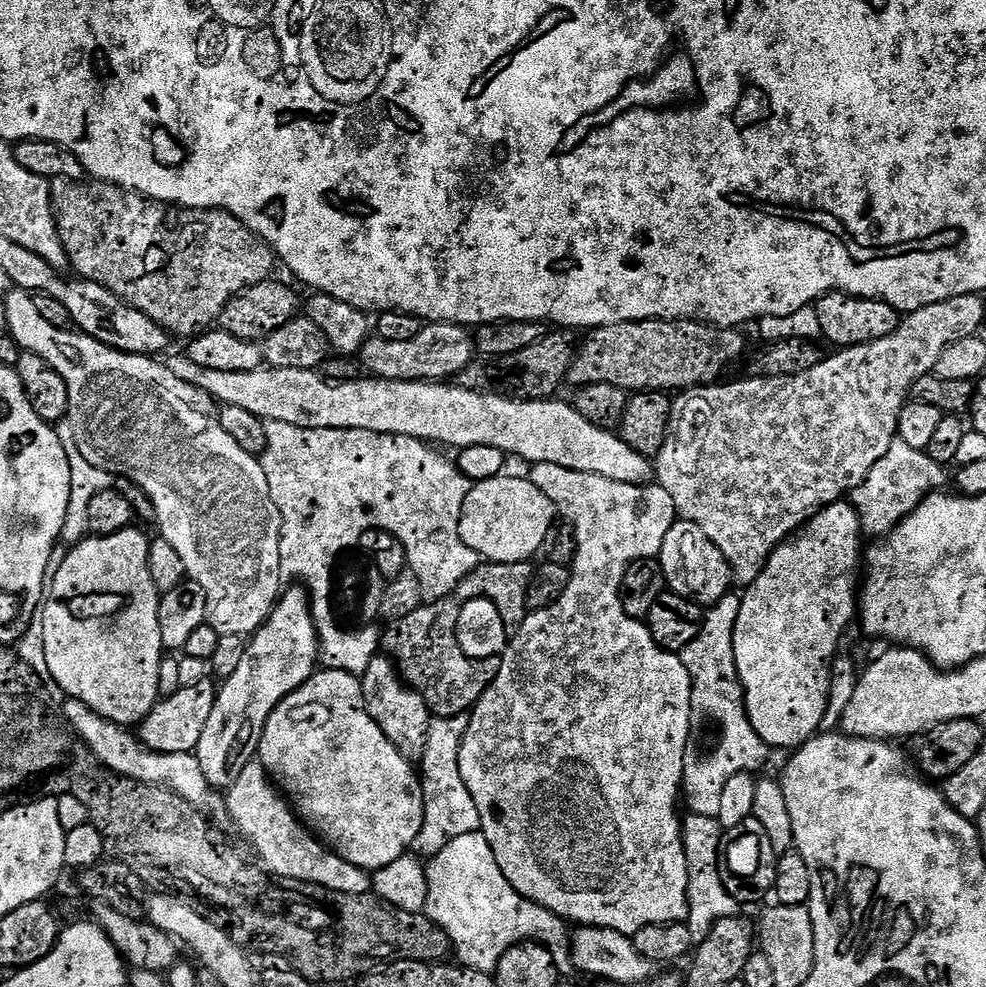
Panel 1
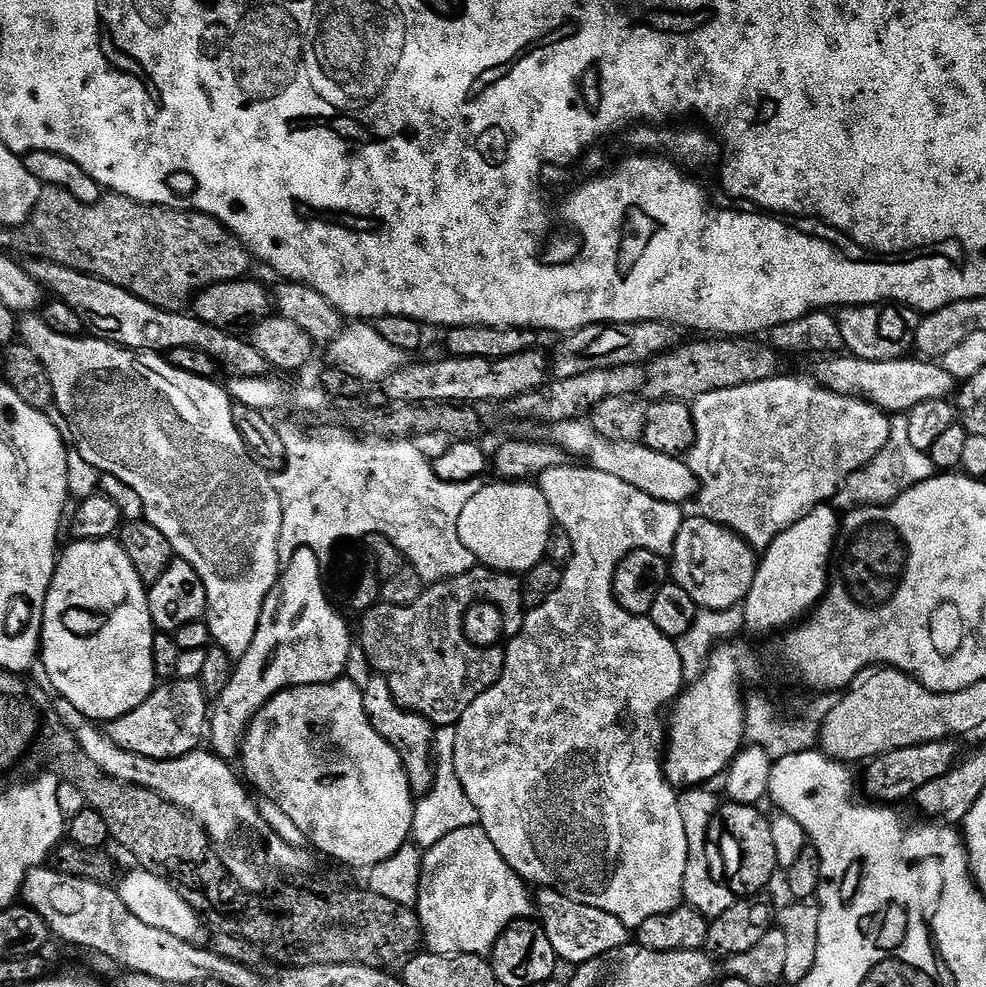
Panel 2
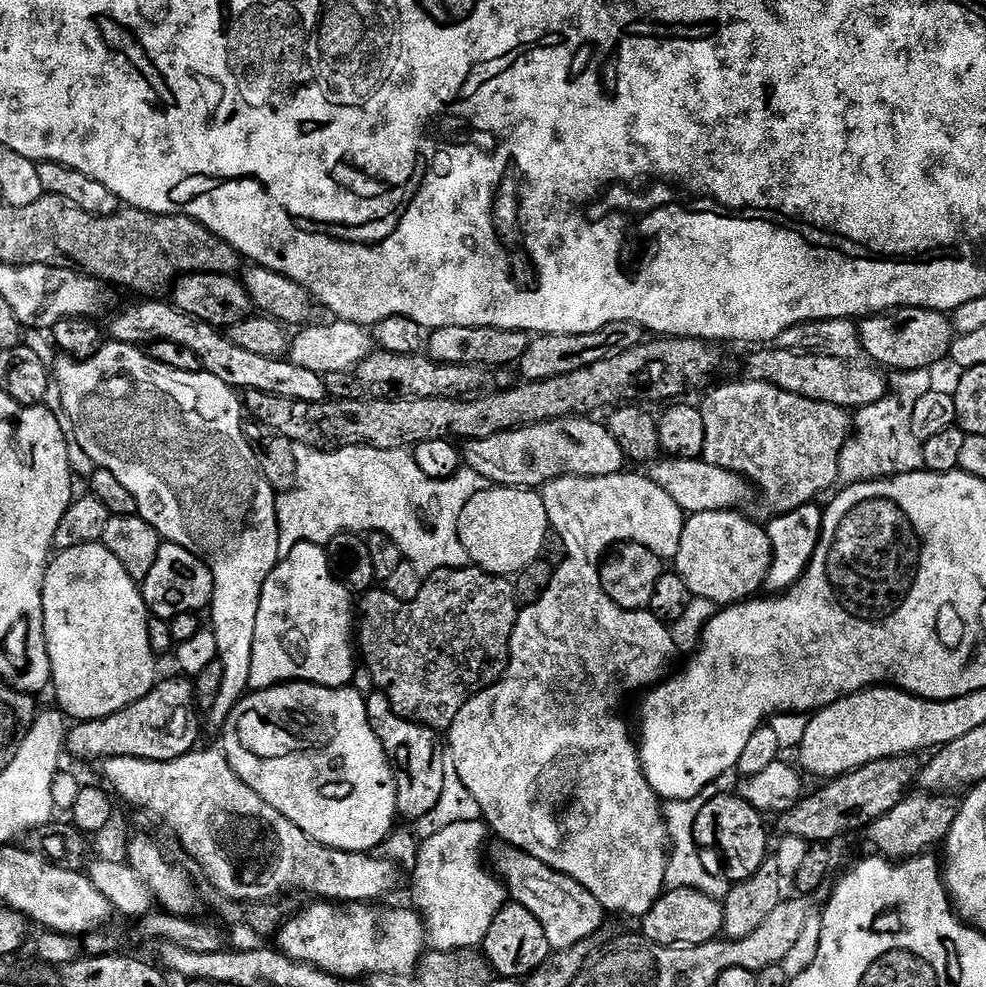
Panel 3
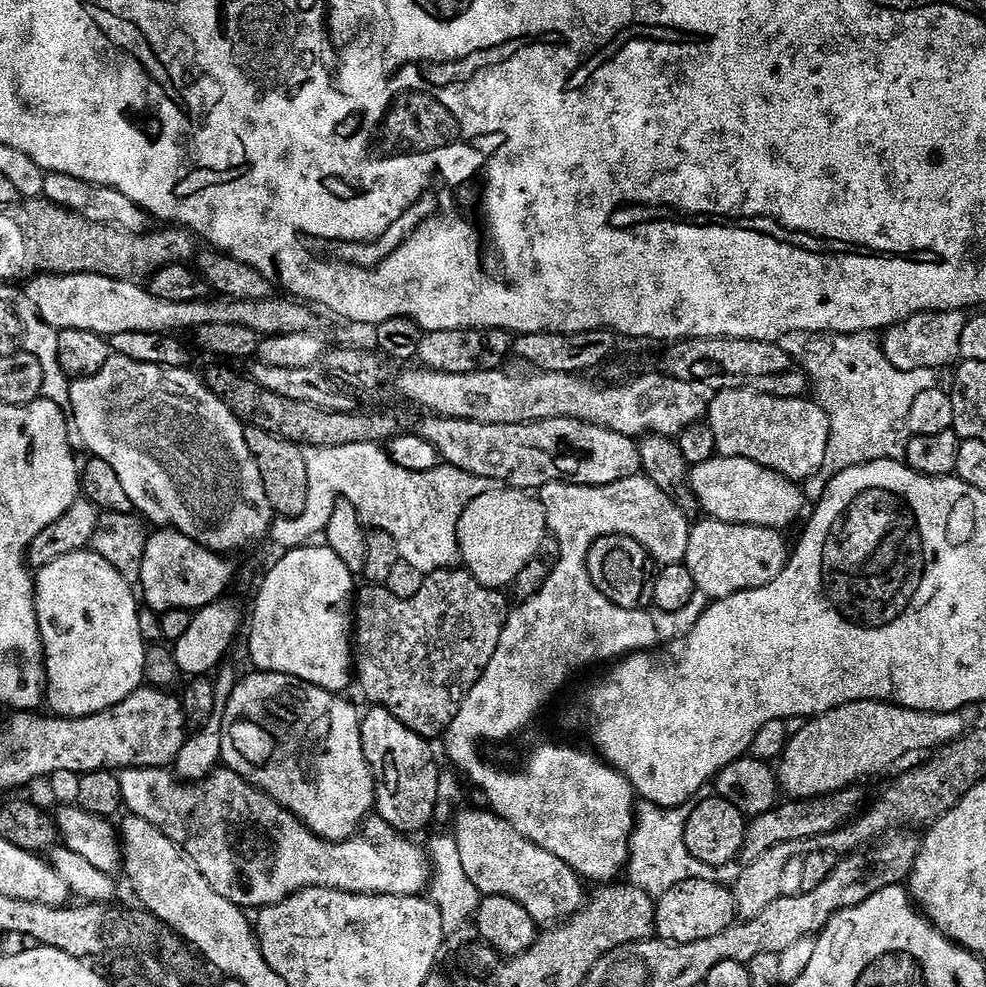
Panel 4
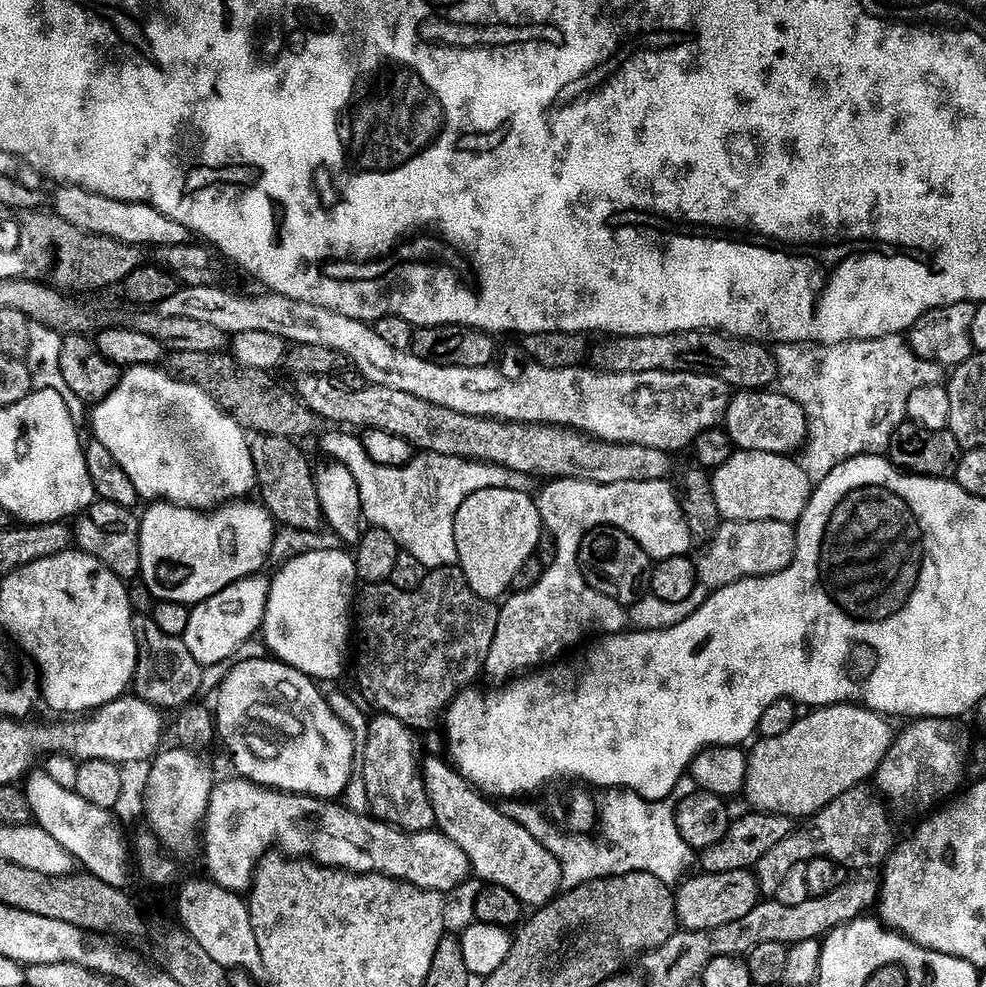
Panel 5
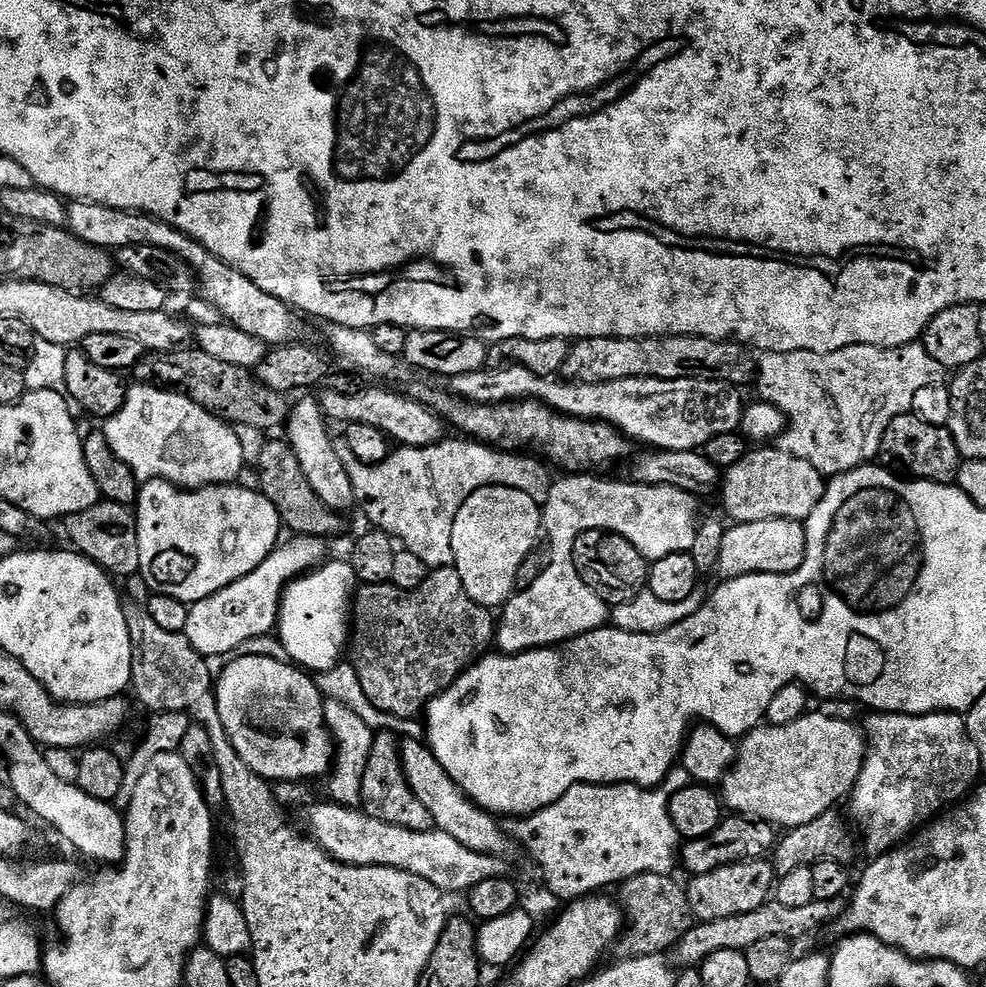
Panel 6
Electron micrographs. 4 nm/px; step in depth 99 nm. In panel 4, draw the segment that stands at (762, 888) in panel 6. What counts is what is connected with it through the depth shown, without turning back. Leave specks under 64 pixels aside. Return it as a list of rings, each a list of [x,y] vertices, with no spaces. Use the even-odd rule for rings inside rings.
[[[687,880],[678,886],[670,886],[666,894],[656,900],[656,936],[670,944],[702,942],[702,938],[714,938],[731,924],[737,923],[734,894],[726,883],[716,880]]]

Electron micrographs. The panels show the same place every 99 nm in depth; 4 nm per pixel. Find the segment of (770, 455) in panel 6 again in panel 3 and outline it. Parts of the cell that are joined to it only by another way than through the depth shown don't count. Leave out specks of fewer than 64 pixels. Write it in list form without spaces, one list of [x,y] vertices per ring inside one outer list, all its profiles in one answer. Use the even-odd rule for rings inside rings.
[[[702,458],[698,460],[661,459],[651,465],[650,479],[658,486],[662,486],[662,490],[666,490],[666,494],[670,494],[670,498],[674,498],[674,502],[678,502],[678,506],[686,514],[740,510],[751,498],[752,492],[754,496],[753,485],[749,484],[743,476],[708,464]]]

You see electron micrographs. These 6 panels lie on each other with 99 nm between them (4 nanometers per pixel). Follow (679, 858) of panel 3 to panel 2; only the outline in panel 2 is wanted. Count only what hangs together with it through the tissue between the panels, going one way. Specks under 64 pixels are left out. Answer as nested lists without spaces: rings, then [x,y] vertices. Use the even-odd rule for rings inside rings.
[[[694,786],[678,794],[679,810],[682,815],[682,822],[685,823],[685,831],[687,838],[687,866],[686,878],[684,879],[684,899],[687,907],[698,910],[707,916],[709,921],[719,918],[722,914],[726,914],[726,910],[730,910],[730,906],[734,906],[738,897],[728,888],[727,883],[716,881],[716,876],[704,864],[699,864],[698,859],[706,852],[711,835],[711,826],[717,810],[720,808],[722,800],[710,791],[710,788],[702,786]]]

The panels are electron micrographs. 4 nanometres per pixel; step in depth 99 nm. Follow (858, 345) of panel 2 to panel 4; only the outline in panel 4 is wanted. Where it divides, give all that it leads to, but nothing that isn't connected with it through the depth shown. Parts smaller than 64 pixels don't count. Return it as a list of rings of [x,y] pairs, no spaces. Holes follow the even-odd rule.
[[[961,310],[949,312],[919,312],[907,320],[892,325],[882,336],[882,347],[890,366],[906,370],[951,369],[960,360],[962,330],[966,330],[969,317]]]

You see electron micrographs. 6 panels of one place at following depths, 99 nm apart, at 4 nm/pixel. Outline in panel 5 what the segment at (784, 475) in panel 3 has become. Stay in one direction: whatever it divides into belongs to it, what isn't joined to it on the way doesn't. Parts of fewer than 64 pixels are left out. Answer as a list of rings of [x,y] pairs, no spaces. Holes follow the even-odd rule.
[[[740,390],[728,403],[726,431],[733,445],[742,452],[765,452],[791,457],[807,445],[808,415],[779,390]]]

